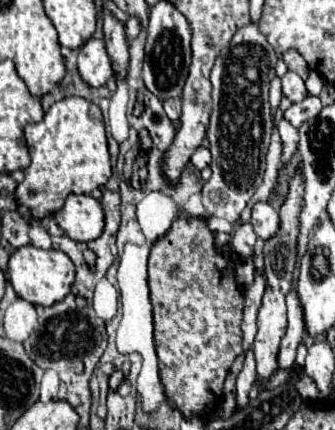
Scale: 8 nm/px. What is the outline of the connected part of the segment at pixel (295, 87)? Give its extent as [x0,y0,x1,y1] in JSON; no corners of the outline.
[283,71,307,103]

